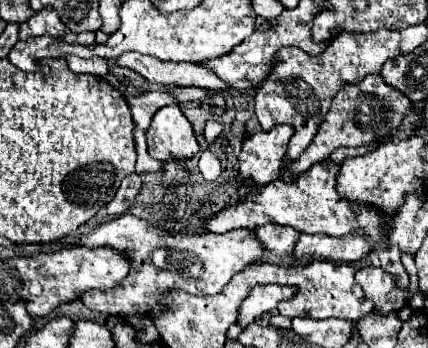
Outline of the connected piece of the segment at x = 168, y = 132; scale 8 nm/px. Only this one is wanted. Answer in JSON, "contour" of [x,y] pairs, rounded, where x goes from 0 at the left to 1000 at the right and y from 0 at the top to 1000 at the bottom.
{"contour":[[[416,299],[383,305],[355,333],[341,397],[346,443],[374,466],[397,454],[439,460],[463,443],[458,379]]]}

